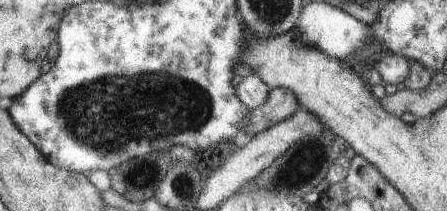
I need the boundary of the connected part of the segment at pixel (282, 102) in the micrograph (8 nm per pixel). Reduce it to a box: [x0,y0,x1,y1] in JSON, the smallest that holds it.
[244,88,299,136]

